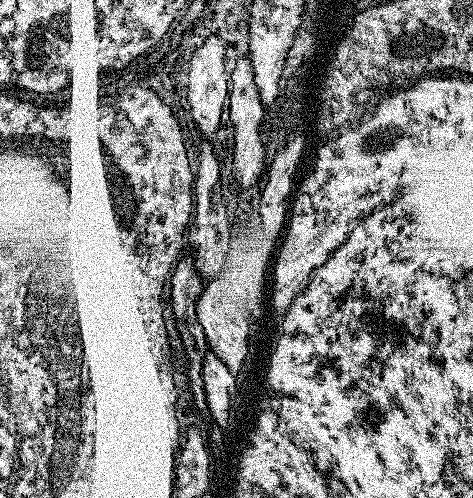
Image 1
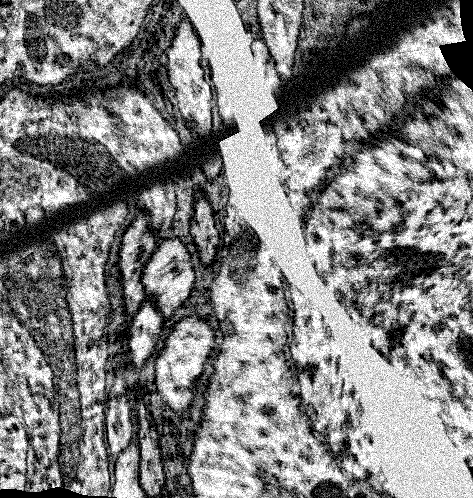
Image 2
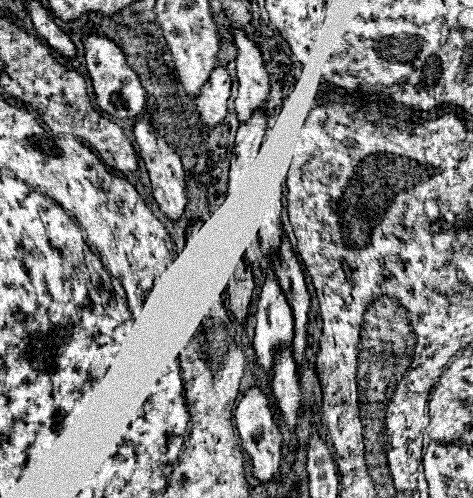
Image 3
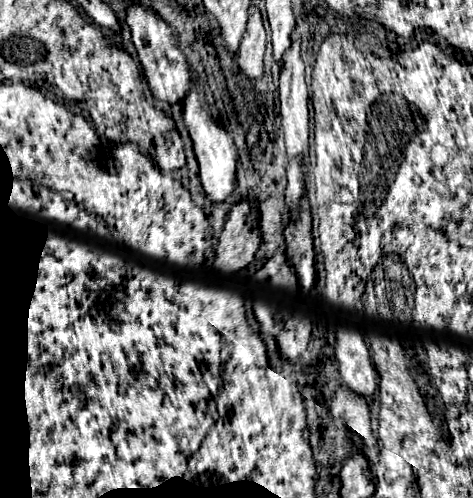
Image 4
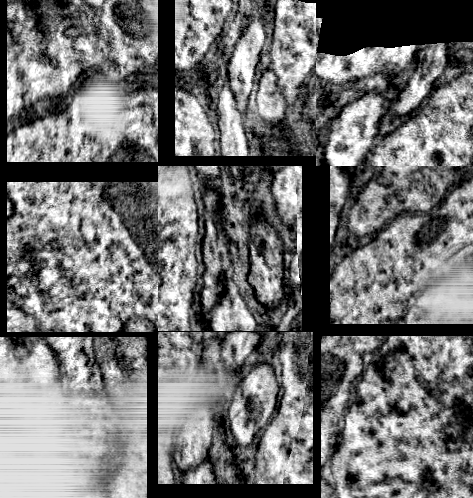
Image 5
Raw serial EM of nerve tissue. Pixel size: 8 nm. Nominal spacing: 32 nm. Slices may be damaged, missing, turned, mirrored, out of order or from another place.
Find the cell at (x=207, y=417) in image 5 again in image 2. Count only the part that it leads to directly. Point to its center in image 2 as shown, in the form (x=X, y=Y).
(x=118, y=426)

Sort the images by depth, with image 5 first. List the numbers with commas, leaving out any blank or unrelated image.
5, 4, 3, 2, 1

